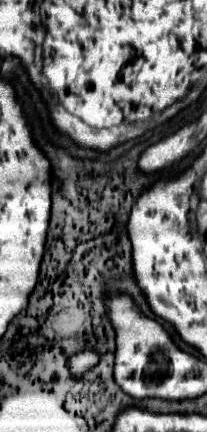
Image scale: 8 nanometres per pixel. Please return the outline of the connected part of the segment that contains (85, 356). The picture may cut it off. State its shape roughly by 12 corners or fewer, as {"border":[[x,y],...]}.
{"border":[[92,349],[70,357],[72,373],[84,373],[98,361]]}

